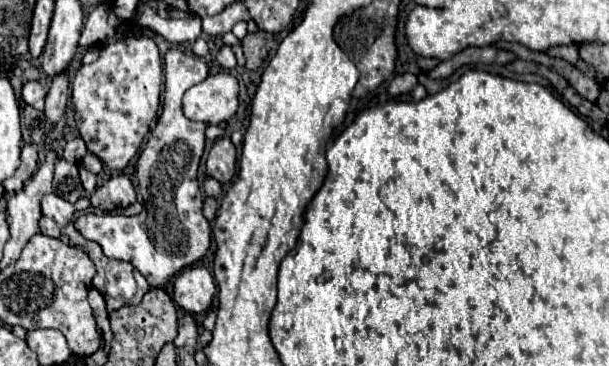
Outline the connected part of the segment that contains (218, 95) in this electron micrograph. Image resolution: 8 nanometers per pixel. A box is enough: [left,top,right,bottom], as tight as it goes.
[183,72,239,124]

